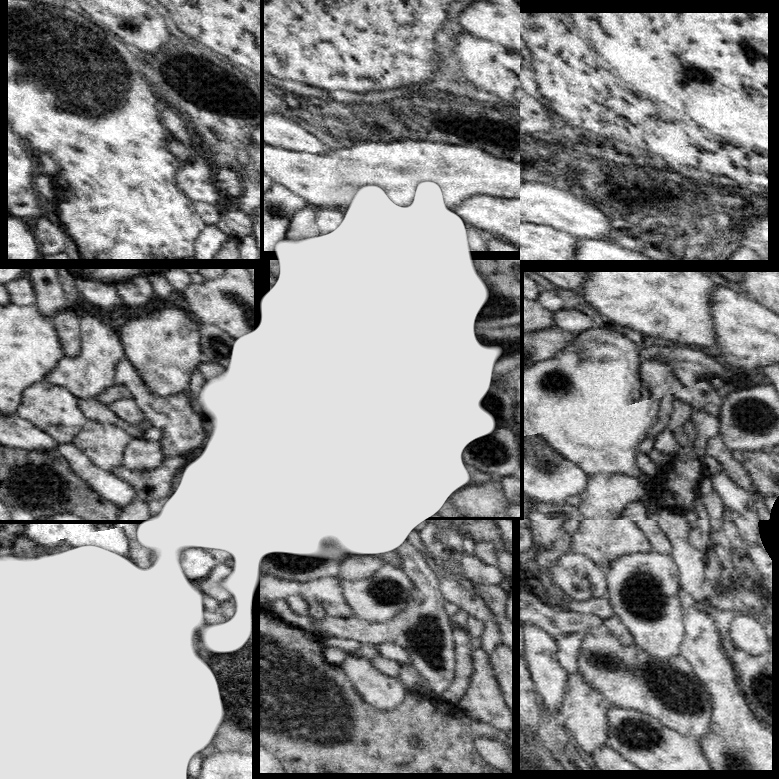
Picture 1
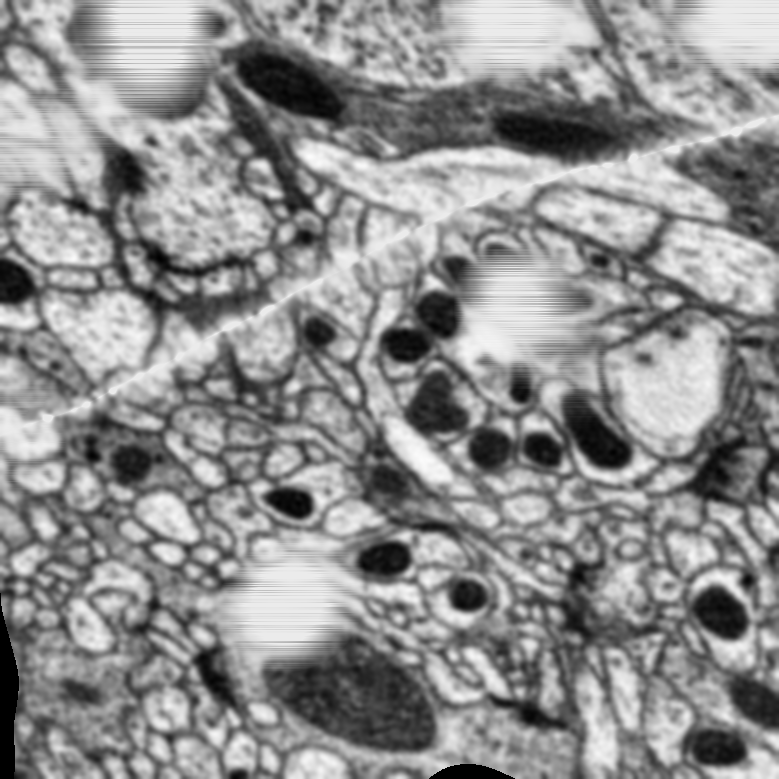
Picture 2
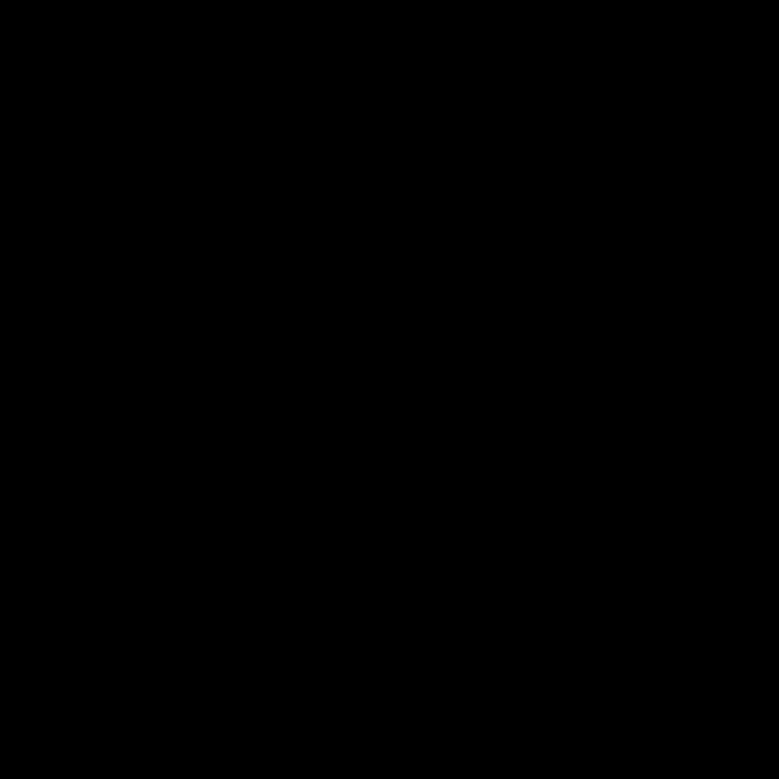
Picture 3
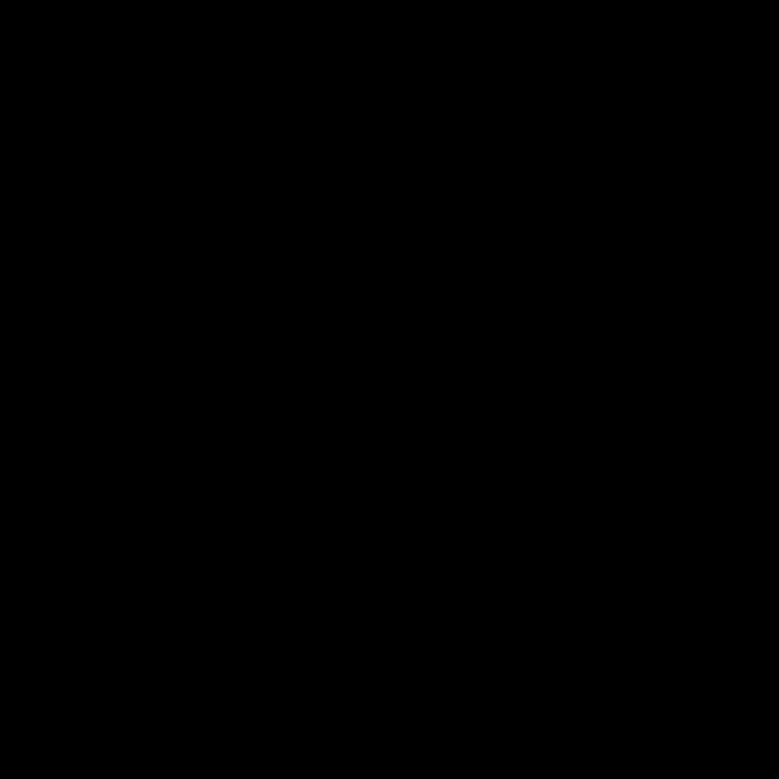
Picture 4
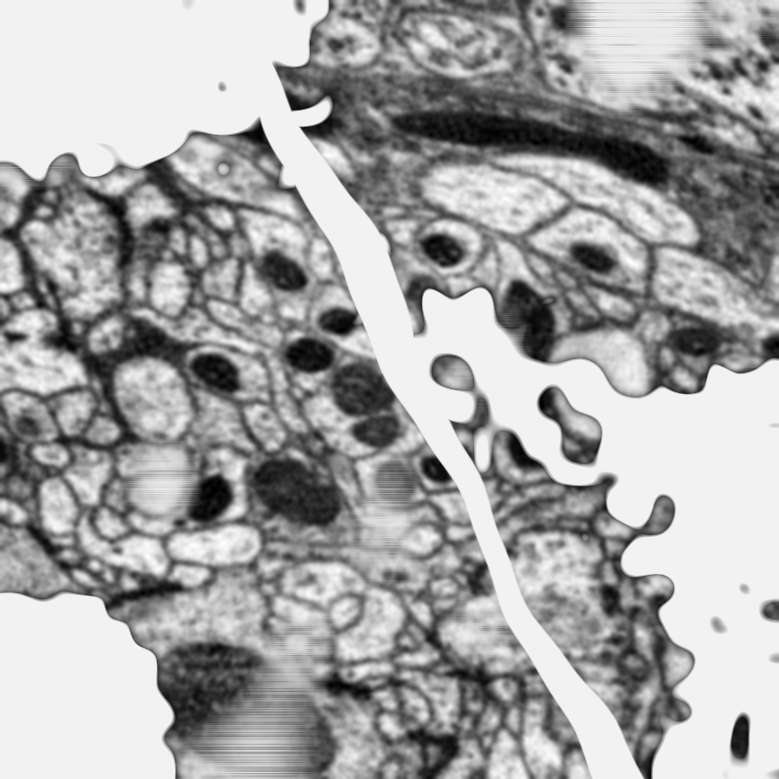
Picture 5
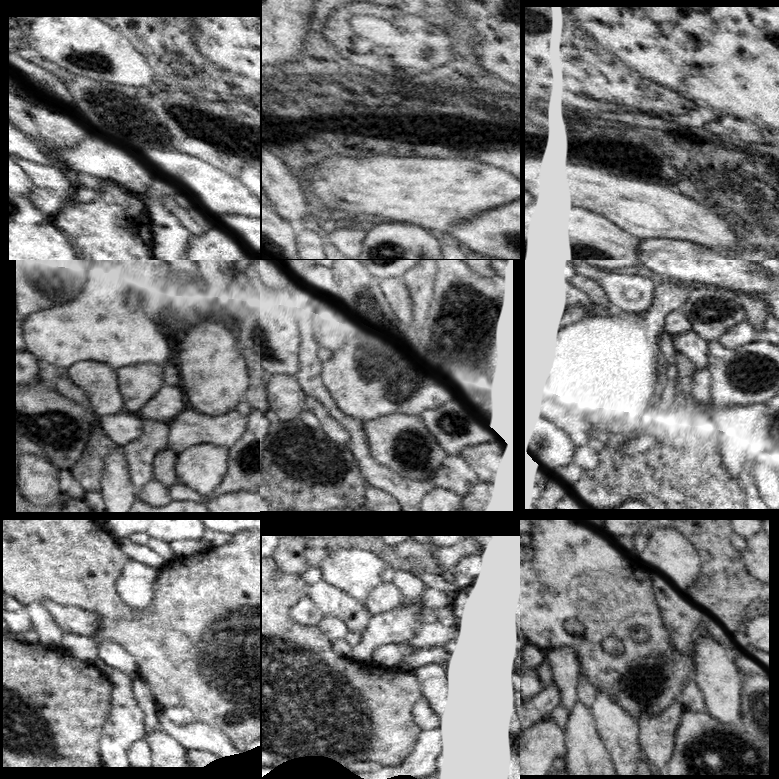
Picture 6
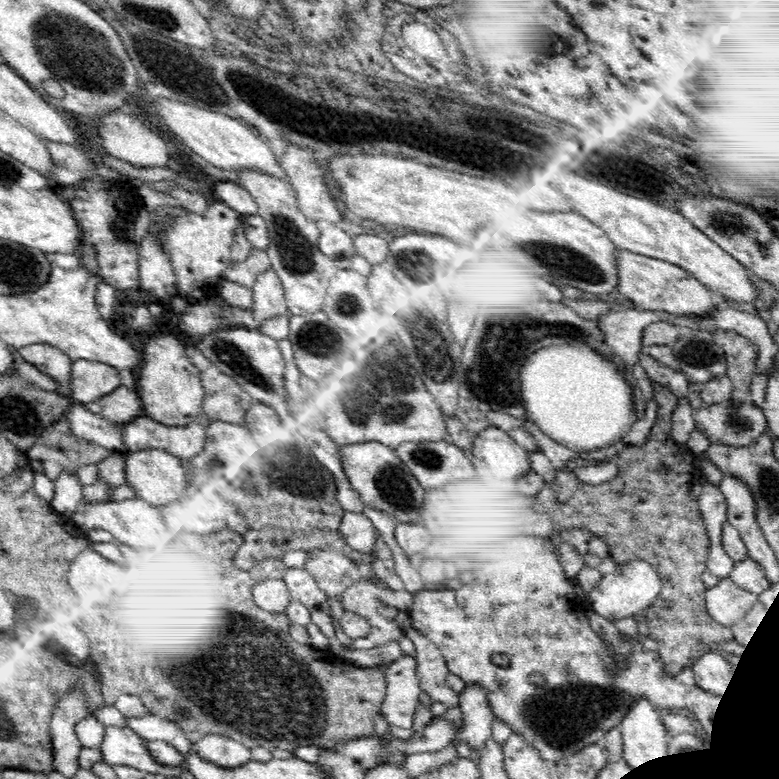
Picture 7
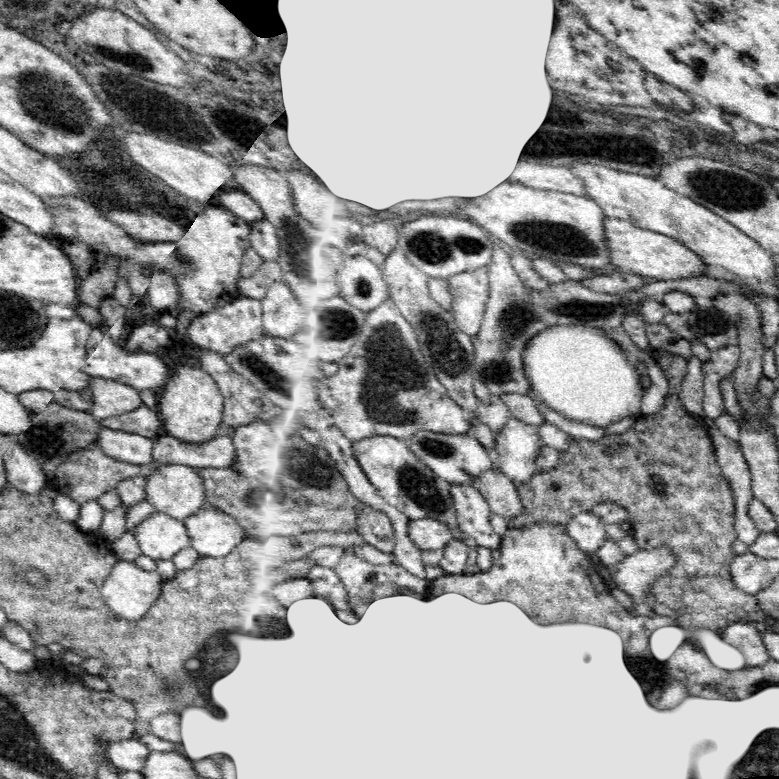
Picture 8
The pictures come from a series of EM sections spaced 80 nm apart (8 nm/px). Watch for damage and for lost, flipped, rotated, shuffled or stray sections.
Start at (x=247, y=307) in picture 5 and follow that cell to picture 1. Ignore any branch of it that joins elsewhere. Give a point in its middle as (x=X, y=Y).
(x=270, y=215)

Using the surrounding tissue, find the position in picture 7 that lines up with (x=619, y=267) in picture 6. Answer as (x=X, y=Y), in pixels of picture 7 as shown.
(x=608, y=296)

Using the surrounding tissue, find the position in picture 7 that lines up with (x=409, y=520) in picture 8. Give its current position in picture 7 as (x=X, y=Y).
(x=387, y=529)

